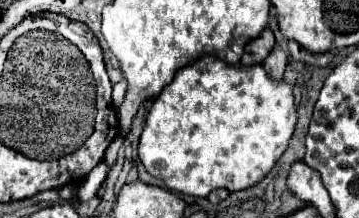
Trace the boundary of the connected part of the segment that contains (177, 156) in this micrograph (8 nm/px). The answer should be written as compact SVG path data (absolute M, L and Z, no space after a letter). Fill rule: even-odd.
M205 55L179 69L175 79L153 101L139 139L139 159L171 191L193 197L207 197L213 189L235 193L257 185L275 167L289 145L295 123L297 111L289 83L273 81L263 65L237 67L227 65L219 57Z

